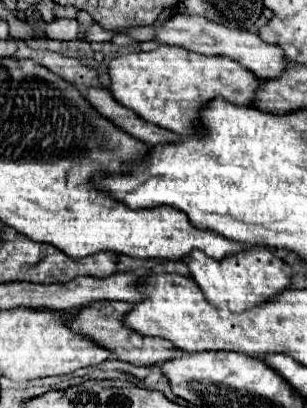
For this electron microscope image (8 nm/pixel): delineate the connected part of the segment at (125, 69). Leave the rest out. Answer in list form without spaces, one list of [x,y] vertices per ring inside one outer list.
[[[158,45],[148,53],[134,51],[118,55],[110,61],[108,75],[108,91],[120,105],[132,109],[144,121],[178,135],[190,135],[194,131],[198,109],[214,97],[236,105],[250,105],[254,83],[258,83],[254,73],[228,57],[204,57],[178,45]]]

